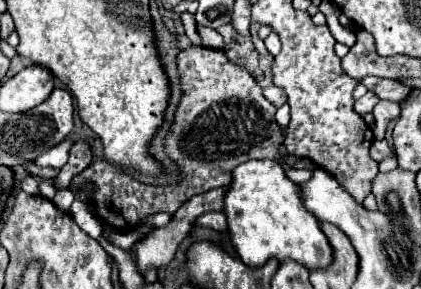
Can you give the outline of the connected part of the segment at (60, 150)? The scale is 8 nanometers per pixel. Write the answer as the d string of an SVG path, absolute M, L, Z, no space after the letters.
M65 139L65 141L61 141L57 147L45 151L43 155L39 155L39 157L35 159L35 163L37 163L37 165L53 165L53 167L61 169L61 167L67 163L67 159L69 159L69 149L71 149L71 145L73 145L73 141L71 141L71 139Z

